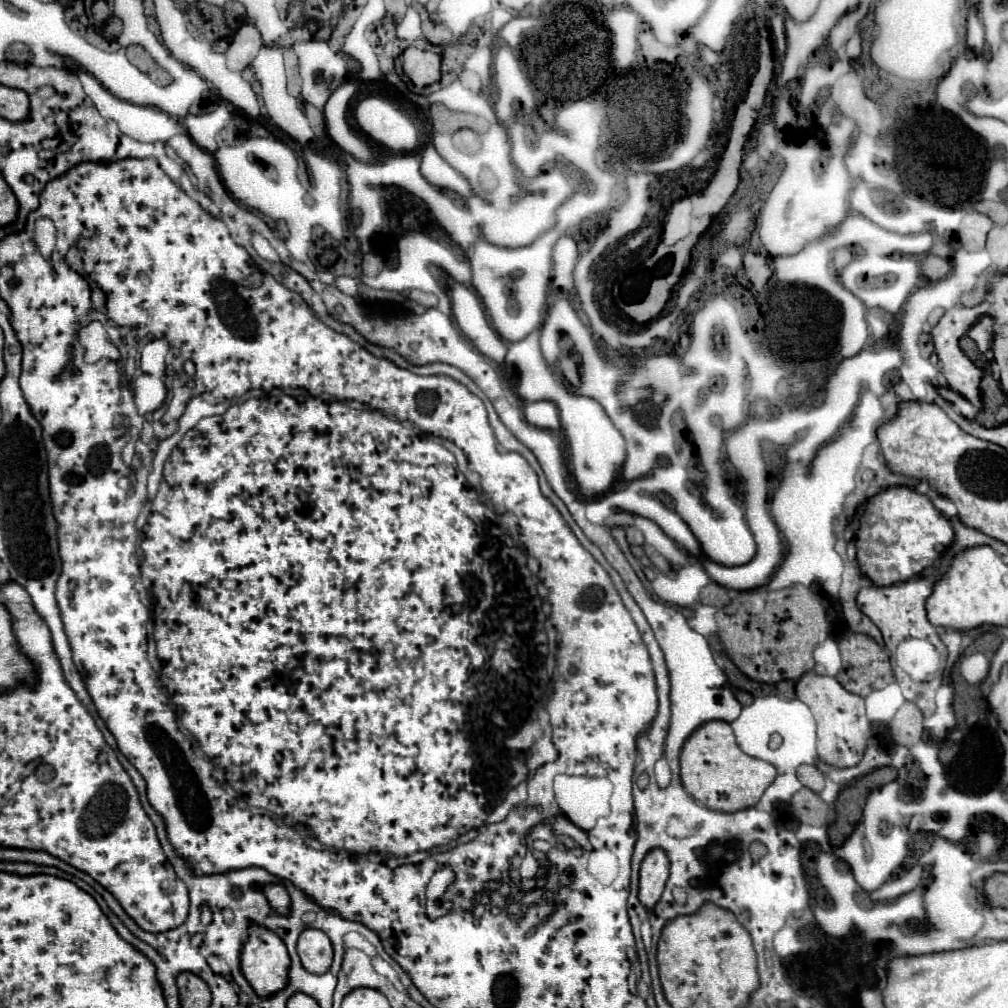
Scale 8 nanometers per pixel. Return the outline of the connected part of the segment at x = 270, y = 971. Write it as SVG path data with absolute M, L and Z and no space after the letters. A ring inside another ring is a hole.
M258 924L248 926L248 940L240 950L240 968L258 996L270 996L286 986L290 956L280 936Z

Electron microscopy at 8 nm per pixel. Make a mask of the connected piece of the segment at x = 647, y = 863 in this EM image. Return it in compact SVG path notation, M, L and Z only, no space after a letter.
M654 848L650 850L642 864L640 864L640 902L648 908L654 908L654 904L660 900L664 892L664 884L668 880L670 862L664 850Z

